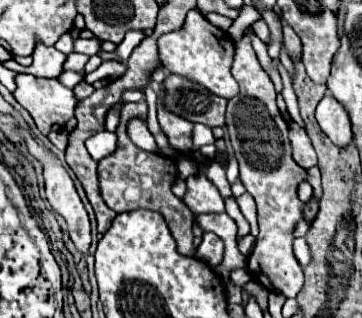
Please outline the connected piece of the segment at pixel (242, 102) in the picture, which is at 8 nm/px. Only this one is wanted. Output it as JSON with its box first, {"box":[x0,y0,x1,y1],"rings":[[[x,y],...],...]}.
{"box":[226,35,306,297],"rings":[[[244,35],[234,45],[234,49],[236,53],[232,63],[232,77],[238,81],[240,93],[228,101],[226,127],[236,159],[240,163],[240,179],[258,205],[260,225],[256,247],[248,259],[248,269],[252,277],[268,291],[280,291],[286,297],[296,297],[304,285],[304,271],[292,253],[292,233],[296,223],[302,219],[304,203],[298,199],[296,189],[304,181],[306,169],[302,169],[292,159],[288,125],[276,107],[274,85],[266,71],[260,67],[250,37]]]}

